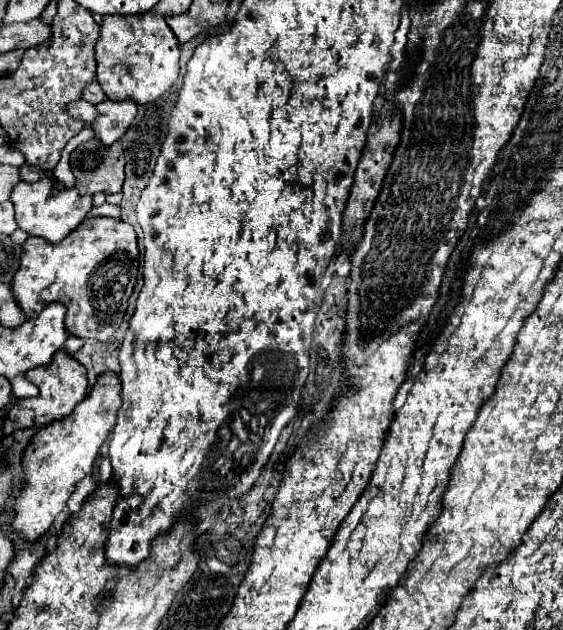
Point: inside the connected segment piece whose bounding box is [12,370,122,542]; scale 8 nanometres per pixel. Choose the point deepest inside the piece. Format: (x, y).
(61, 453)

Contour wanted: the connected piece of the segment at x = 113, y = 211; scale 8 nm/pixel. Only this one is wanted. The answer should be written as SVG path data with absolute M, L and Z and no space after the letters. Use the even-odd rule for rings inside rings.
M104 202L104 204L100 204L100 206L94 206L94 208L90 210L88 216L110 216L110 218L120 218L120 214L122 214L122 212L120 212L120 206Z

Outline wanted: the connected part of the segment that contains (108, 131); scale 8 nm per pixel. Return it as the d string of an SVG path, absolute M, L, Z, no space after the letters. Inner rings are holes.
M130 98L120 102L104 100L102 104L98 104L98 118L92 122L96 138L100 138L104 144L114 144L126 134L134 116L136 116L134 100Z

